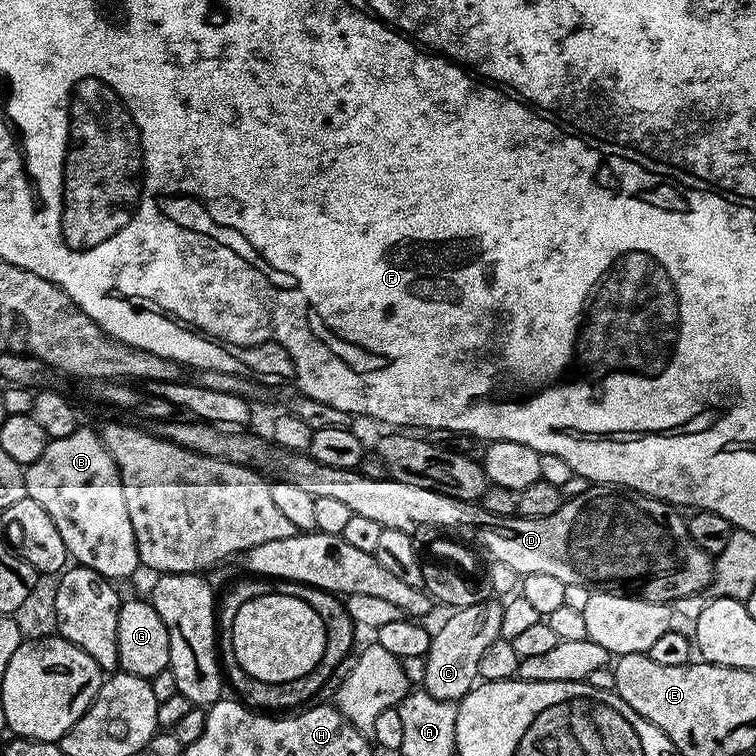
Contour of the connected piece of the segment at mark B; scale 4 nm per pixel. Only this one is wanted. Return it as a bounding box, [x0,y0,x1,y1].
[24,426,141,582]

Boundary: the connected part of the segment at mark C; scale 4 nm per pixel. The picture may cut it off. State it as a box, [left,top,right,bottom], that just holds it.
[422,598,503,702]

